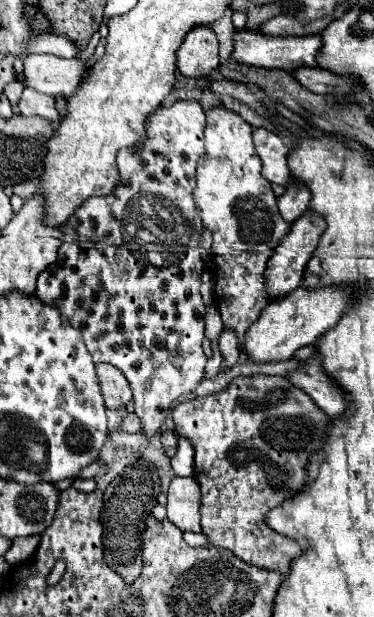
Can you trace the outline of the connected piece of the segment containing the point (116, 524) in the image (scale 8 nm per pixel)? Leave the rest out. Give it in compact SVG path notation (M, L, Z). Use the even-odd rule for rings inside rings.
M138 460L132 466L126 466L120 476L116 476L108 488L104 490L104 510L100 514L100 522L104 528L102 542L104 542L104 558L110 564L110 568L116 568L116 572L126 580L134 582L140 572L142 572L142 532L144 532L144 522L148 516L152 516L152 508L158 504L156 498L160 494L160 480L158 480L158 468L146 460Z

